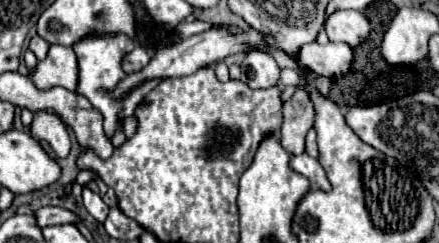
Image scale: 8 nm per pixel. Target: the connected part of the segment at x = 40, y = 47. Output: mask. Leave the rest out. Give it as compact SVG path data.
M33 36L31 42L29 42L29 50L33 50L39 60L43 60L47 50L49 50L49 44L45 40L41 40L41 36Z

